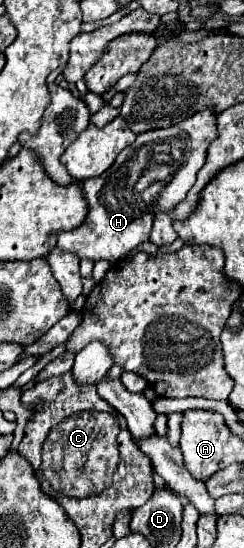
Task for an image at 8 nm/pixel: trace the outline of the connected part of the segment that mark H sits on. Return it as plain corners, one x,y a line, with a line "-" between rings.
210,107
170,127
136,135
136,141
122,149
106,173
82,181
82,193
88,201
88,215
80,227
58,235
58,247
64,251
74,251
80,259
106,259
114,263
136,245
148,241
154,215
174,209
174,205
186,197
196,181
198,169
206,163
208,145
216,137
216,111

